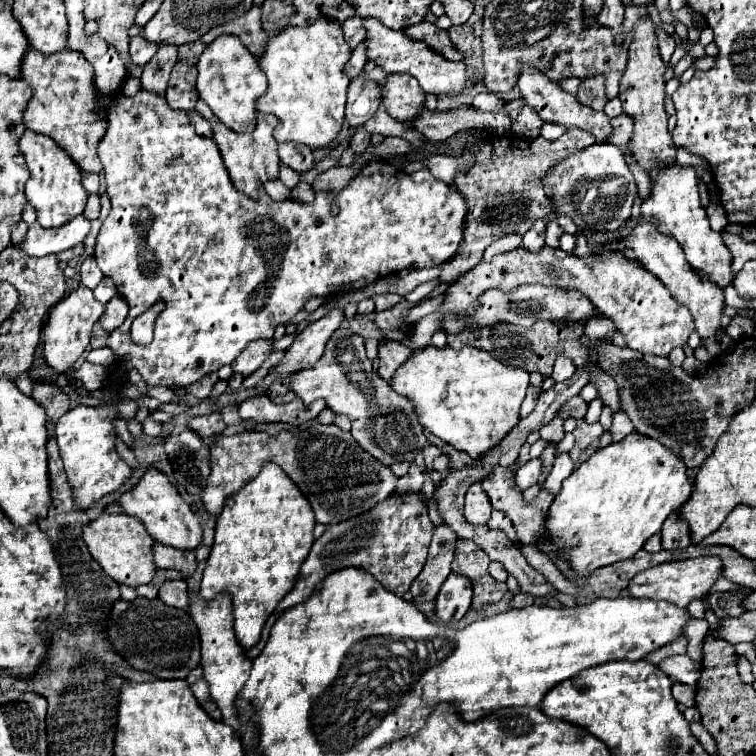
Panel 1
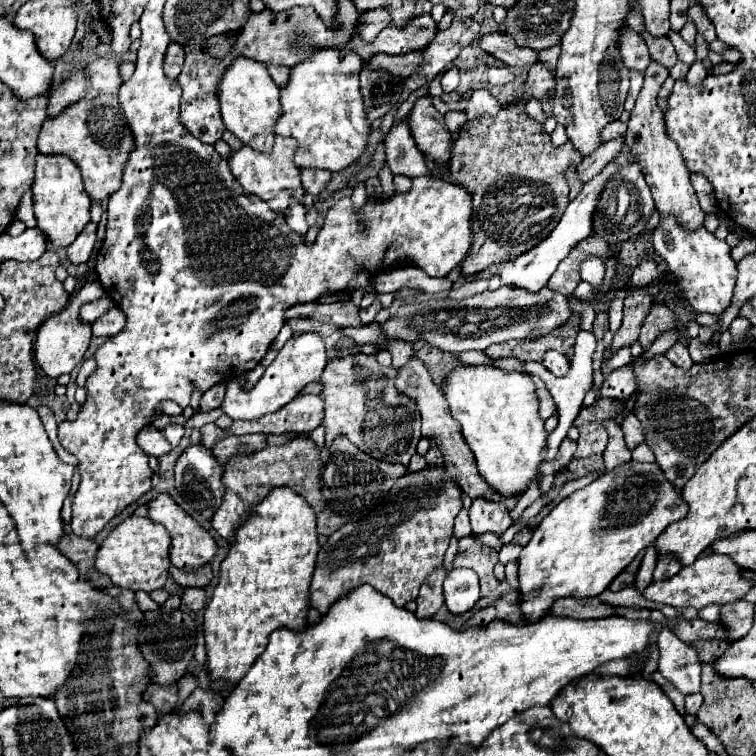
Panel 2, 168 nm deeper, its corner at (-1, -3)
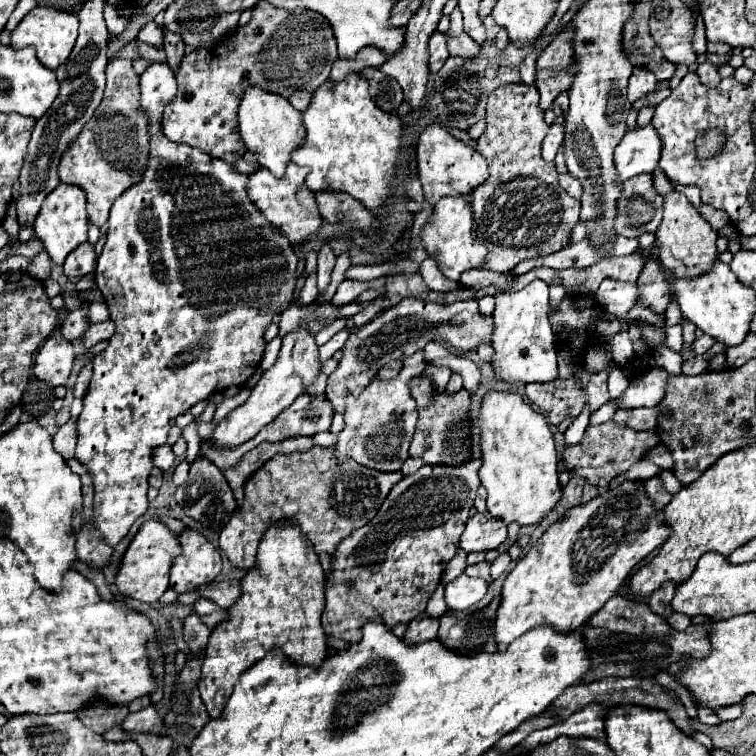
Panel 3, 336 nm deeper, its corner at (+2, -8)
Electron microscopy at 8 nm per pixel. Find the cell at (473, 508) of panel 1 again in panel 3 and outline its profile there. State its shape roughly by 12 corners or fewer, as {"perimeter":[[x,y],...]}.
{"perimeter":[[490,513],[466,523],[466,553],[496,549],[508,537],[506,523]]}

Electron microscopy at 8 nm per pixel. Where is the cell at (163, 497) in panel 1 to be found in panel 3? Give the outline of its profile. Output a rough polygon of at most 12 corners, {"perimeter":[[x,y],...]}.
{"perimeter":[[194,529],[178,539],[170,587],[186,593],[214,581],[222,557]]}

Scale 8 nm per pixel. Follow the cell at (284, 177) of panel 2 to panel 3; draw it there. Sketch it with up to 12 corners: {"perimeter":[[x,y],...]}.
{"perimeter":[[258,167],[248,197],[292,245],[318,233],[322,217],[304,185],[308,167],[284,177]]}

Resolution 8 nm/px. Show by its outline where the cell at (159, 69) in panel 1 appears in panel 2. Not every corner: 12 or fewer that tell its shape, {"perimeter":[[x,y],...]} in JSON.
{"perimeter":[[171,42],[165,58],[165,74],[177,78],[185,60],[183,46]]}

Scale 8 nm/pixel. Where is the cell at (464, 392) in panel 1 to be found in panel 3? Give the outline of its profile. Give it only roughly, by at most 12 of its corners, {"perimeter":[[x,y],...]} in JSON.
{"perimeter":[[514,391],[480,403],[488,511],[538,523],[560,499],[544,415]]}

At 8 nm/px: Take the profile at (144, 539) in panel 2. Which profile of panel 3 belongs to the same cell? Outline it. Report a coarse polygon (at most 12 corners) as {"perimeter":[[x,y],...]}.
{"perimeter":[[146,521],[116,571],[122,595],[156,603],[178,537]]}

